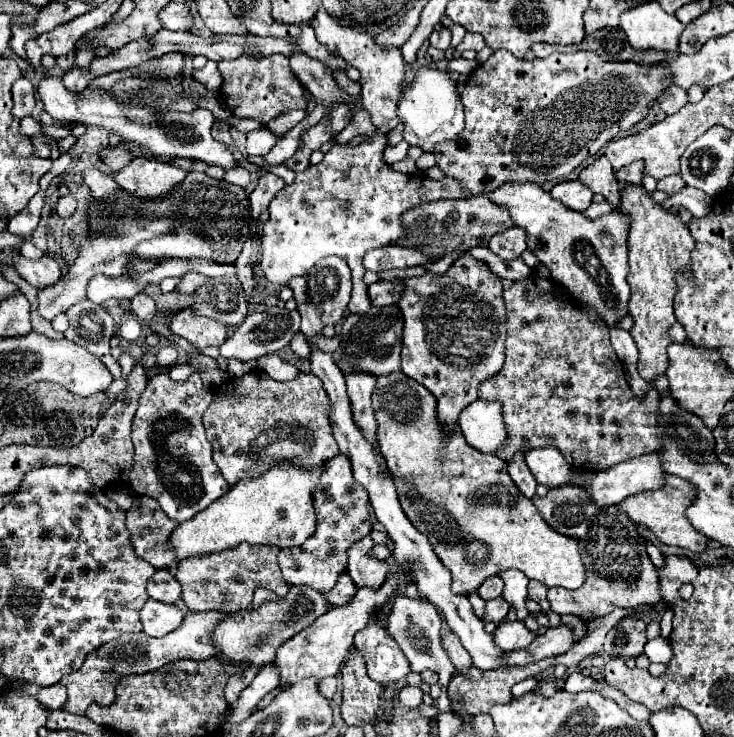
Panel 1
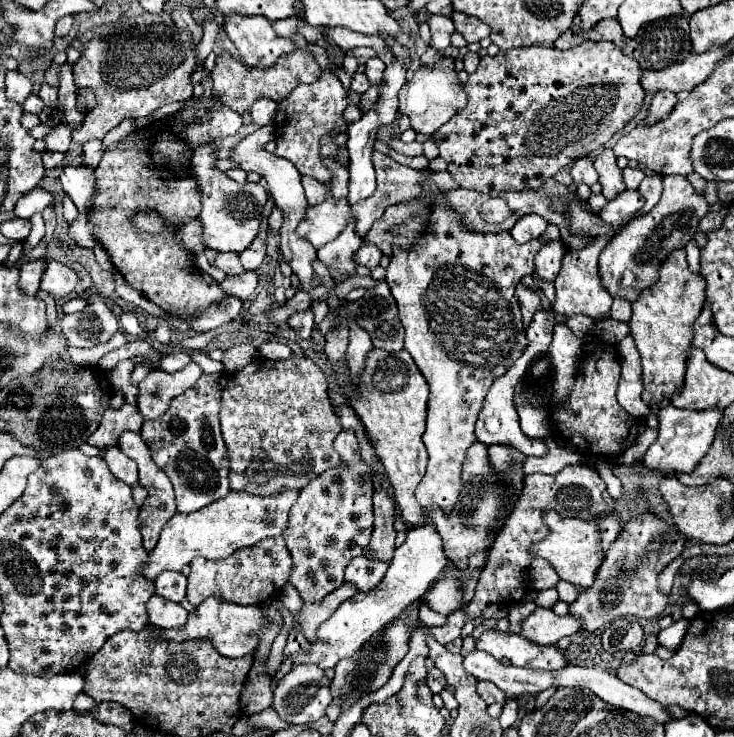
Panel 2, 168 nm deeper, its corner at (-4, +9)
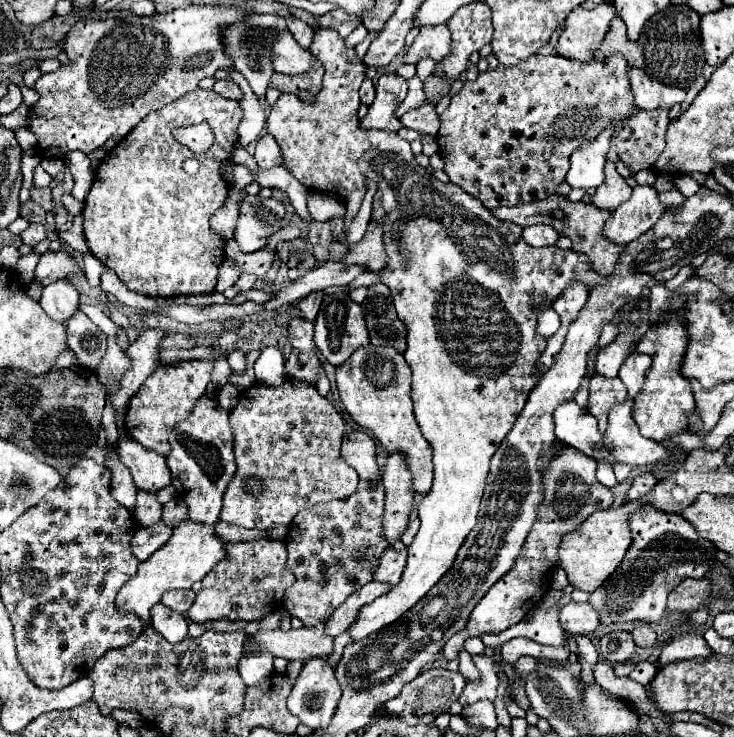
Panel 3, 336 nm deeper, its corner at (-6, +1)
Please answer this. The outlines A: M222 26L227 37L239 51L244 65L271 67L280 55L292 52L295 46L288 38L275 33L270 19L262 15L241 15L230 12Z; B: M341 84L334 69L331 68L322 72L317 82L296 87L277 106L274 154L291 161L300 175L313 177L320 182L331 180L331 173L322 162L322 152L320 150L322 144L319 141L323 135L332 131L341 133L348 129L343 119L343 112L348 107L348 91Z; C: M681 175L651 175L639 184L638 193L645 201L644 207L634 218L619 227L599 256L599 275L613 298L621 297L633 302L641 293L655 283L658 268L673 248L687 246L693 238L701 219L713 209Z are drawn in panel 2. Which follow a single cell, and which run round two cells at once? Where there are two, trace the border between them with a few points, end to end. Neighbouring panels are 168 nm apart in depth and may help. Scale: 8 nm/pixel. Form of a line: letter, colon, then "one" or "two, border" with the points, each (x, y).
A: one
B: one
C: two, border (662, 176), (662, 188), (658, 201), (642, 215), (634, 218)

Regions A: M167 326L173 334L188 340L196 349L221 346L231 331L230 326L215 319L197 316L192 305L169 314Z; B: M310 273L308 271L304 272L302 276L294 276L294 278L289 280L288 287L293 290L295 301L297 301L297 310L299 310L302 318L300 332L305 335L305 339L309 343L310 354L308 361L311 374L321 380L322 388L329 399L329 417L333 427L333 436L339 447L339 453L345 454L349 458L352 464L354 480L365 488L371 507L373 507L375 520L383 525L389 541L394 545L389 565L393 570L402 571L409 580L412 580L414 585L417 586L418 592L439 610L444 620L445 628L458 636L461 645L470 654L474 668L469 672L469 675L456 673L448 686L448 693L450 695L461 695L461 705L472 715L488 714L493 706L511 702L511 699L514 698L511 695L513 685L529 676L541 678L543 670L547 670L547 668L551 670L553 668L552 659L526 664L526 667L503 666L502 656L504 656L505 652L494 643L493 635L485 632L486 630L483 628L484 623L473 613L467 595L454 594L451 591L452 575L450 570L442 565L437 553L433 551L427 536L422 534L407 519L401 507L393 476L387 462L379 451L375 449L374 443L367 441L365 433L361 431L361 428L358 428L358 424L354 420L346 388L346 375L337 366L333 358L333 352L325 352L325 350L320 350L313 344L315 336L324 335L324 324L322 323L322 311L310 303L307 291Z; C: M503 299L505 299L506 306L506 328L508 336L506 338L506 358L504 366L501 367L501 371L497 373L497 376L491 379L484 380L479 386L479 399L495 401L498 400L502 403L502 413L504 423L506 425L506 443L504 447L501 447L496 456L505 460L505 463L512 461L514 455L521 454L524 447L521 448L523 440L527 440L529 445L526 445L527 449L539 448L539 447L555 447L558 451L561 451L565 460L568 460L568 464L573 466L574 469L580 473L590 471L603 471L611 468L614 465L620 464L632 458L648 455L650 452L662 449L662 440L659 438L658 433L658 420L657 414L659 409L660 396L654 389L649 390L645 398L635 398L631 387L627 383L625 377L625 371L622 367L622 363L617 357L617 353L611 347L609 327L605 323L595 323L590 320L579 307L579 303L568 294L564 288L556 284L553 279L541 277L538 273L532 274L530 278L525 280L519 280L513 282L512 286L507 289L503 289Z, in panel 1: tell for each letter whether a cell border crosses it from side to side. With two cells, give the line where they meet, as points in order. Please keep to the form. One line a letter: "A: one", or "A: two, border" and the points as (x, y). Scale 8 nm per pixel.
A: one
B: two, border (502, 666), (486, 670), (474, 667)
C: one

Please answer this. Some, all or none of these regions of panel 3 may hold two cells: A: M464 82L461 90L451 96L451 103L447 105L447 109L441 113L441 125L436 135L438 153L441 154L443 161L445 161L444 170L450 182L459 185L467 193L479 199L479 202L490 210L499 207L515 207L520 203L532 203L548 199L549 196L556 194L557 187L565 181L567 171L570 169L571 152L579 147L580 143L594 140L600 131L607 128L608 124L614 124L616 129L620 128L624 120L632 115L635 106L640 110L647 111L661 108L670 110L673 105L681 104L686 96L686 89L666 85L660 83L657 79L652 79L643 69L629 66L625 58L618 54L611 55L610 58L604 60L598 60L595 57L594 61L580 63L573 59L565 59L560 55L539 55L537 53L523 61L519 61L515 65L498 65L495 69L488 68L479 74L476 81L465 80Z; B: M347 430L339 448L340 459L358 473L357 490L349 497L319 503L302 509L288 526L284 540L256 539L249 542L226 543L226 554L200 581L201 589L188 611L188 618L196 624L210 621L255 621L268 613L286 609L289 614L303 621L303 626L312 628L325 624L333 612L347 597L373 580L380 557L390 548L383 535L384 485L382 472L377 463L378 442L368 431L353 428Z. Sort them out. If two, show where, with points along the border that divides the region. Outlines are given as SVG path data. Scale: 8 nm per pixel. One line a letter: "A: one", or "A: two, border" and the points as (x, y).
A: two, border (630, 66), (626, 70), (627, 84), (630, 87), (631, 99), (636, 105)
B: two, border (284, 540), (285, 565), (294, 581), (283, 593), (283, 608)

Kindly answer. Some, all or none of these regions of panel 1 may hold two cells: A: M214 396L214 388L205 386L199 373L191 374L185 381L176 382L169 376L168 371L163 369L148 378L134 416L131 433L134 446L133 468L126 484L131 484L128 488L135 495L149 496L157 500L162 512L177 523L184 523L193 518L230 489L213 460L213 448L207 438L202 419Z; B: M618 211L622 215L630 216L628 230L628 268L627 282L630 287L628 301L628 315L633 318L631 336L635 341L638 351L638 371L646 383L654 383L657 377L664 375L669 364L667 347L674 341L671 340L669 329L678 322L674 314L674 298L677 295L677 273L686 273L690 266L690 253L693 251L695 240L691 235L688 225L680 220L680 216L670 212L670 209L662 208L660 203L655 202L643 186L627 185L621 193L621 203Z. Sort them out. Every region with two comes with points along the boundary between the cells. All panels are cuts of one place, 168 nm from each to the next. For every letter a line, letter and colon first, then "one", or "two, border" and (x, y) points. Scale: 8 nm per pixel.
A: one
B: one

